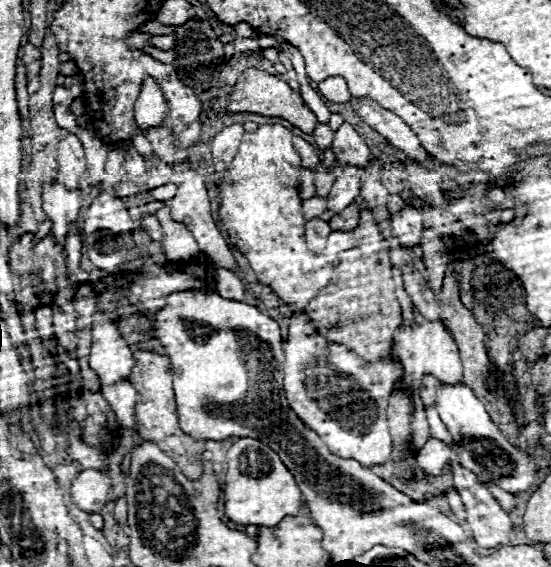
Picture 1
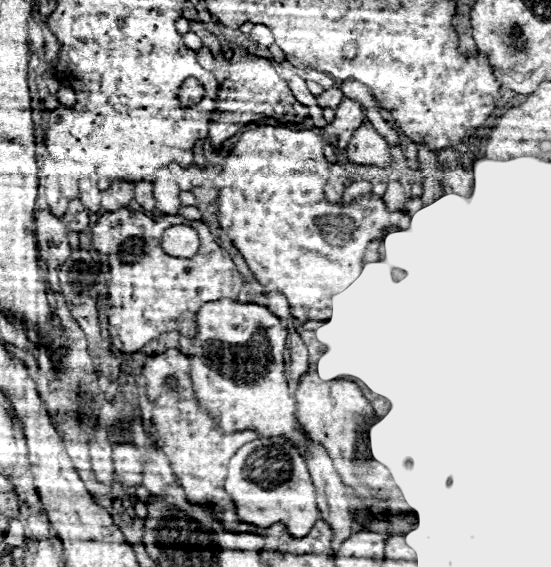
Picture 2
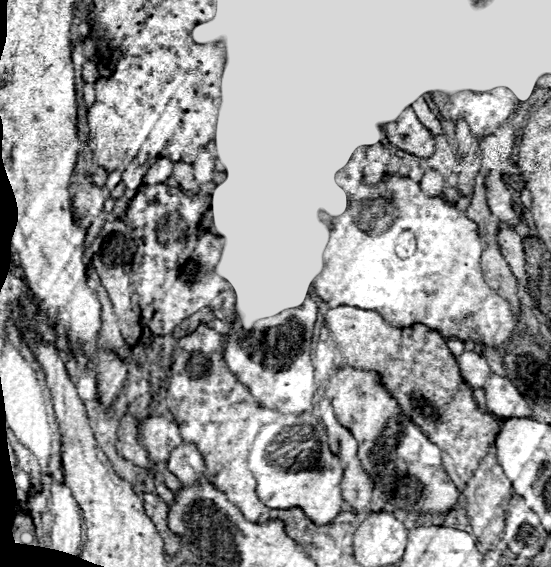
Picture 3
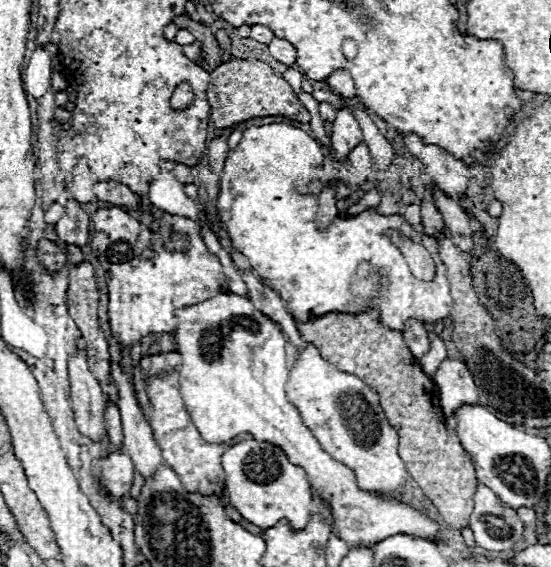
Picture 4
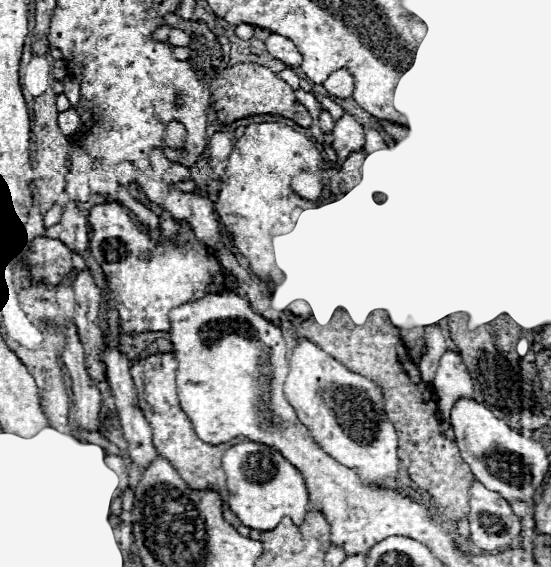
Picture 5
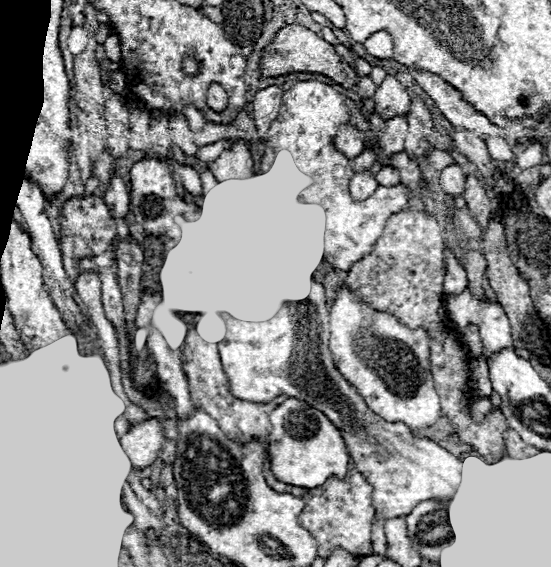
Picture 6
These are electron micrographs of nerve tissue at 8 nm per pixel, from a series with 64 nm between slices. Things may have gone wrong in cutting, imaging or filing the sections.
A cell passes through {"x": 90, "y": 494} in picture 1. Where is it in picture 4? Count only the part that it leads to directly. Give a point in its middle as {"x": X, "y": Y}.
{"x": 118, "y": 471}

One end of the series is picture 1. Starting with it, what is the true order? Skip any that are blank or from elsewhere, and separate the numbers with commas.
1, 6, 5, 4, 2, 3

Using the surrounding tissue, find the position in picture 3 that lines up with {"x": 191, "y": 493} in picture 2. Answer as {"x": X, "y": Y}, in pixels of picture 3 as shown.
{"x": 213, "y": 473}

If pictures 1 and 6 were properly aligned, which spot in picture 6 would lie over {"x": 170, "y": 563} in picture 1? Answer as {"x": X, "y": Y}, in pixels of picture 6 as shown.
{"x": 215, "y": 523}

